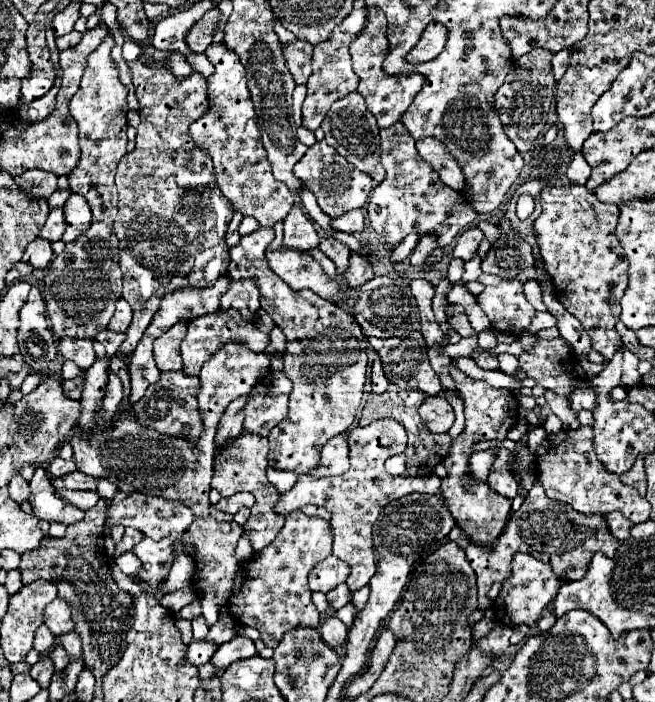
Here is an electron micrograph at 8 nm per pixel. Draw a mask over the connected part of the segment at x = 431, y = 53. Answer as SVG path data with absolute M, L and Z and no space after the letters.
M430 21L422 33L420 43L416 43L416 47L406 55L406 61L408 63L426 63L426 61L436 59L442 53L447 39L446 27L438 21Z

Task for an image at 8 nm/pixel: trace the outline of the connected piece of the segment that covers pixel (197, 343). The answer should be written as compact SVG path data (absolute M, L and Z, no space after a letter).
M230 309L230 311L216 311L216 313L210 313L210 315L204 315L204 317L198 317L198 319L192 319L188 321L188 331L186 331L186 337L182 341L182 361L184 361L184 373L188 375L198 375L202 365L220 349L224 347L226 343L242 343L246 345L248 349L256 351L256 353L264 353L264 349L268 347L270 343L270 337L262 331L256 329L254 323L250 321L244 321L240 317L238 311Z

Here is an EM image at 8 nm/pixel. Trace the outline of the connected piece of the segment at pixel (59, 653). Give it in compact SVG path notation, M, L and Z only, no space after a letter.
M56 645L56 647L52 647L50 649L50 653L48 653L48 659L54 663L54 669L56 671L64 671L66 667L68 667L68 653L64 651L64 647L62 645Z

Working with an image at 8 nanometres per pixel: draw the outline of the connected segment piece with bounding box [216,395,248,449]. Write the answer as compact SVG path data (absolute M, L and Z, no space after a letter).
M242 395L240 399L234 399L234 401L228 405L228 409L226 409L226 413L224 413L224 417L222 417L220 425L218 425L218 433L216 433L216 449L222 449L224 443L226 443L228 439L234 439L234 437L242 431L244 403L246 403L246 399L248 399L248 397Z

